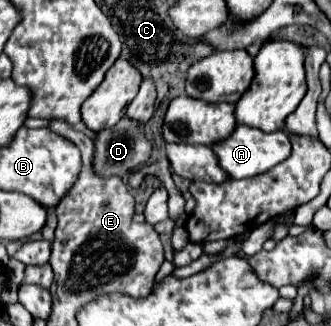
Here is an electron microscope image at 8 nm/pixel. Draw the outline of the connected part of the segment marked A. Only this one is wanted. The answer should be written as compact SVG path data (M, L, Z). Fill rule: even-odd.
M237 125L235 131L227 139L223 139L223 143L215 143L215 145L211 145L211 149L215 151L219 167L223 167L223 171L227 171L229 177L233 177L233 179L261 175L291 155L291 143L289 143L289 137L285 131L263 133L263 131L251 129L247 125Z

